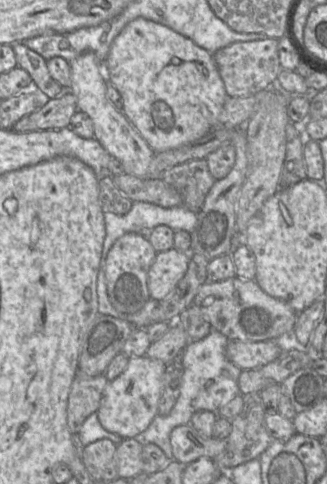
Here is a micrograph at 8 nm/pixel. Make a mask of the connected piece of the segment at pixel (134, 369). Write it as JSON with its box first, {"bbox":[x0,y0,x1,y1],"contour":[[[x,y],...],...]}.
{"bbox":[97,356,166,439],"contour":[[[148,356],[130,357],[123,373],[114,380],[108,381],[103,392],[97,410],[102,427],[123,439],[139,438],[158,414],[165,367],[166,364],[161,360]]]}

